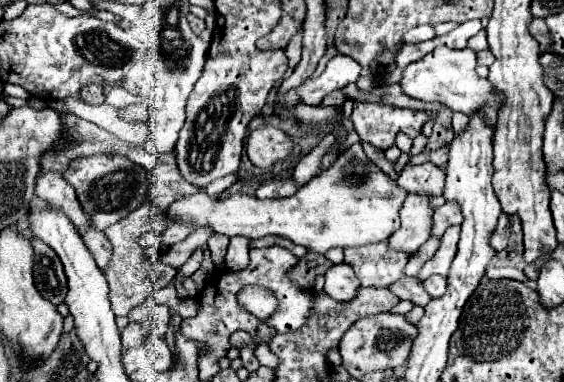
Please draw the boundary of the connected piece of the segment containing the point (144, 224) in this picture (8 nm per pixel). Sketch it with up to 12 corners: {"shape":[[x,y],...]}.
{"shape":[[139,208],[105,230],[115,316],[127,316],[177,270],[151,264],[137,238],[157,224]]}

